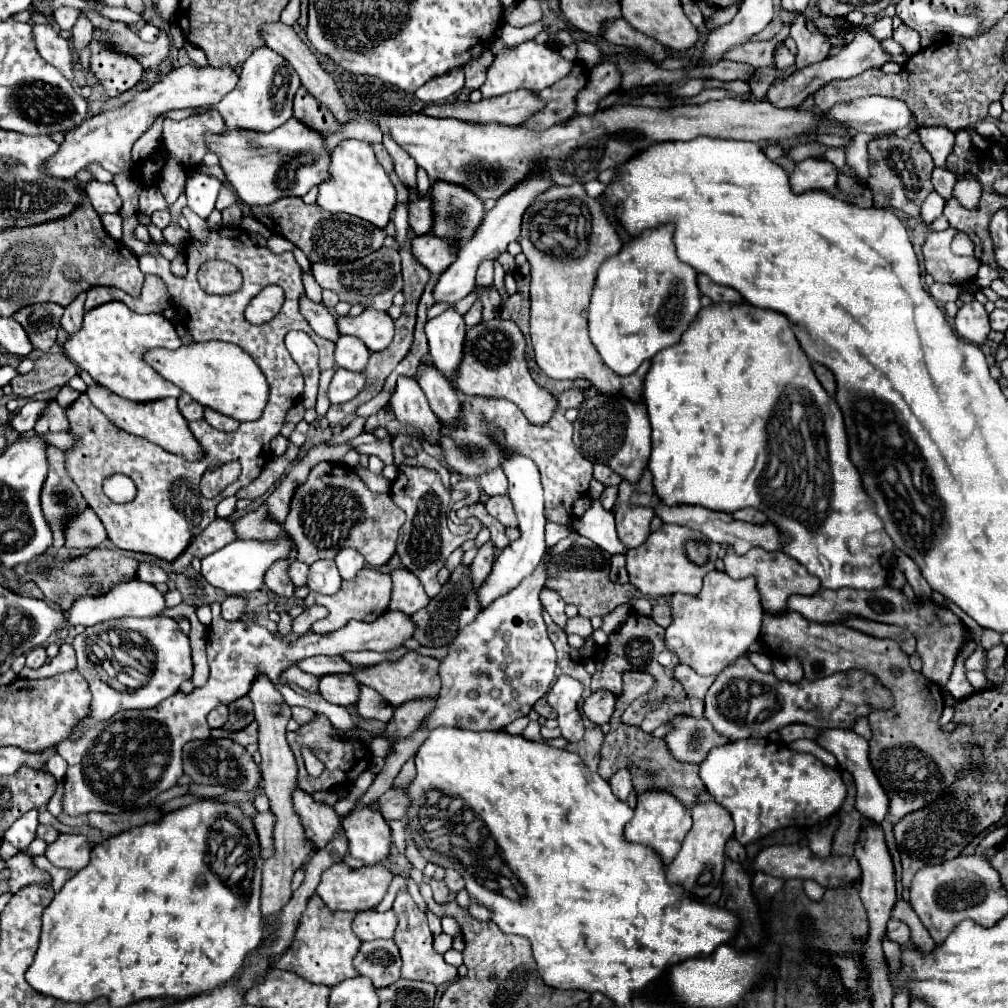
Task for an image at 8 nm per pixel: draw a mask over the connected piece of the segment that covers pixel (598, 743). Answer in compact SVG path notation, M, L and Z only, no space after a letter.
M586 720L586 726L584 726L584 738L580 742L574 742L574 744L568 744L566 750L568 752L574 752L578 754L584 764L594 772L598 768L598 760L600 760L600 748L602 748L602 740L604 740L604 734L600 730L598 724L592 724Z

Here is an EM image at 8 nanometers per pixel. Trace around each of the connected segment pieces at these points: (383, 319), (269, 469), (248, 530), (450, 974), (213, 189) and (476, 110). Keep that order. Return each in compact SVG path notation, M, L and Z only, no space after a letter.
M366 308L360 316L338 316L340 334L360 338L370 352L380 352L390 346L394 338L394 320L386 312Z
M290 442L286 452L282 456L278 456L278 458L272 458L272 464L266 466L260 472L260 476L258 476L258 480L254 480L254 484L250 484L250 486L246 486L246 488L242 488L238 492L238 498L254 500L258 496L264 496L282 478L282 474L286 472L286 468L298 456L299 451L300 448Z
M262 504L258 510L238 518L234 522L234 530L240 538L246 540L270 540L272 536L278 536L278 532L282 532L282 526L266 518L266 508Z
M404 890L398 892L398 896L394 900L394 912L398 914L398 928L396 928L396 934L394 934L394 942L398 944L400 954L402 954L402 978L422 980L422 982L430 982L434 986L452 982L458 972L456 972L454 966L444 962L442 954L438 954L432 948L432 932L428 928L426 914L414 904L414 900L410 898L408 892L404 892Z
M190 172L186 180L188 208L206 220L214 210L214 202L220 188L222 188L222 182L216 176Z
M528 90L508 92L506 96L486 98L480 102L448 102L448 104L432 104L424 108L424 114L434 118L458 118L480 124L524 124L528 118L538 114L544 108L544 102Z

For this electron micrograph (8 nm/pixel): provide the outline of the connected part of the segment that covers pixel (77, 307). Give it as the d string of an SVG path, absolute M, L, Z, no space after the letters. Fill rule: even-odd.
M78 296L78 300L74 300L70 306L66 306L66 312L62 316L62 328L66 334L74 334L82 328L82 320L84 320L84 296Z

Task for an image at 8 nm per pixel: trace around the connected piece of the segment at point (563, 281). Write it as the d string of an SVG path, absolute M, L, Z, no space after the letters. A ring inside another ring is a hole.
M572 184L572 186L550 186L546 192L542 192L524 212L522 218L522 234L520 234L520 246L522 252L526 254L530 266L532 266L532 284L530 284L530 338L532 338L532 348L534 348L534 360L538 368L554 378L554 380L576 380L576 378L586 378L590 380L602 394L616 394L622 392L628 398L638 398L642 392L644 376L650 368L650 360L642 362L636 372L630 376L618 376L602 364L602 358L594 350L588 338L588 302L590 294L594 288L594 280L598 274L600 264L614 256L620 248L620 236L614 230L612 222L608 220L604 206L598 198L590 198L584 190L582 184ZM542 224L566 224L564 226L564 240L562 240L562 226L560 232L554 232L554 240L542 242L542 236L548 236L550 232L542 232Z

